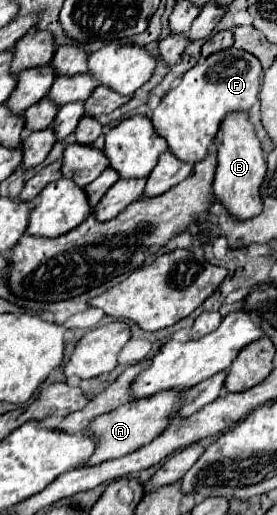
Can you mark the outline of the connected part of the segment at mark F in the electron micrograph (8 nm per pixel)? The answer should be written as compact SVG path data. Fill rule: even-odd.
M229 49L223 53L215 53L207 57L203 63L189 69L181 83L173 87L161 101L161 105L153 111L151 123L167 141L167 149L181 161L203 161L209 153L209 145L213 143L219 123L223 115L231 111L249 111L257 101L257 83L261 75L261 63L253 55L237 49Z

